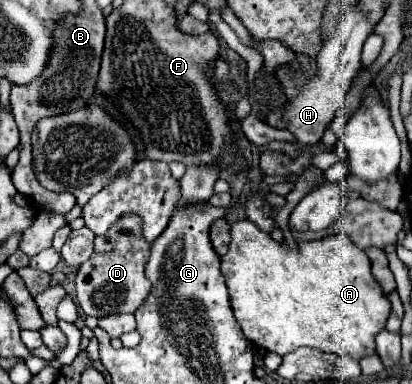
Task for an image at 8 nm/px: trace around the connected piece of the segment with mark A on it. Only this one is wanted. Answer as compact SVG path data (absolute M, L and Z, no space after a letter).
M248 220L232 224L232 242L228 254L222 258L222 276L226 278L230 306L244 336L268 352L280 356L294 348L308 346L322 352L332 352L342 358L360 360L376 354L374 338L386 328L386 320L392 312L388 294L374 280L370 272L368 256L358 250L348 236L336 234L322 240L314 240L290 250L286 244L278 244Z

